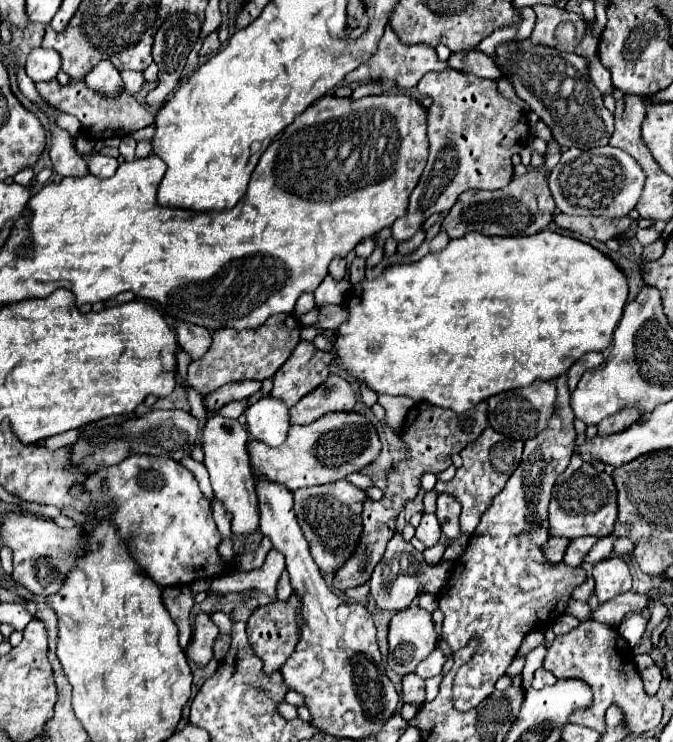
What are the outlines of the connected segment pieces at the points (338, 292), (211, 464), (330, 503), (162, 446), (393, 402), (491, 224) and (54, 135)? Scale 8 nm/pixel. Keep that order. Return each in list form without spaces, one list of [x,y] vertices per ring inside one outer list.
[[[327,275],[325,279],[323,279],[323,283],[315,289],[315,305],[317,307],[323,307],[323,305],[333,305],[333,303],[341,303],[343,301],[343,297],[345,297],[345,293],[347,293],[347,289],[349,289],[351,285],[343,279],[343,281],[335,281],[331,275]]]
[[[213,415],[203,427],[203,453],[205,467],[211,475],[215,499],[231,515],[233,535],[255,535],[259,531],[259,499],[255,493],[255,477],[247,453],[247,431],[239,421]]]
[[[341,479],[329,485],[297,489],[293,497],[295,497],[297,521],[303,529],[303,535],[309,543],[309,549],[317,567],[323,573],[335,573],[353,555],[353,549],[359,543],[359,537],[363,531],[361,511],[363,511],[367,493],[355,487],[353,483],[349,483],[347,479]]]
[[[173,409],[173,411],[151,411],[143,417],[133,417],[133,419],[113,419],[113,421],[97,421],[91,423],[83,429],[83,435],[77,439],[73,445],[73,463],[79,463],[85,471],[93,471],[95,467],[101,465],[115,465],[121,459],[135,455],[135,453],[145,453],[145,455],[163,455],[171,457],[175,461],[181,461],[191,455],[195,443],[199,437],[199,421],[183,411],[183,409]]]
[[[379,395],[377,401],[383,405],[383,409],[385,409],[385,423],[391,429],[401,427],[401,423],[405,421],[407,411],[415,405],[413,399],[403,397],[403,395]]]
[[[529,171],[523,177],[513,177],[507,187],[497,191],[465,191],[465,195],[459,195],[457,203],[449,209],[447,217],[441,223],[441,229],[447,231],[451,239],[459,239],[469,231],[499,237],[535,235],[553,221],[553,213],[555,203],[547,187],[545,173]]]
[[[51,121],[51,149],[49,157],[53,161],[53,169],[61,177],[85,177],[89,175],[87,161],[75,151],[75,139],[63,129],[59,129]]]

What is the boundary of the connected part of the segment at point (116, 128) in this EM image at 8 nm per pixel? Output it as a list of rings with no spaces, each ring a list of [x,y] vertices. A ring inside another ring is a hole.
[[[53,79],[53,81],[45,81],[45,83],[35,83],[35,87],[47,103],[51,103],[53,107],[57,107],[63,113],[77,117],[81,121],[81,133],[95,139],[95,141],[103,141],[103,139],[109,139],[109,137],[115,137],[121,133],[131,133],[131,131],[143,129],[143,127],[151,125],[155,119],[127,91],[121,93],[117,99],[107,99],[107,97],[91,91],[89,87],[85,87],[83,81],[71,81],[67,85],[59,85]]]

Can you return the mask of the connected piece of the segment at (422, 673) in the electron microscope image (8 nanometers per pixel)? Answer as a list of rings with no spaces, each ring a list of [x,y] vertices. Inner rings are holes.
[[[437,647],[427,659],[423,659],[419,665],[417,665],[417,669],[415,669],[415,673],[419,675],[419,677],[423,677],[423,679],[429,679],[429,677],[435,677],[435,675],[439,675],[441,673],[441,669],[443,669],[443,665],[445,665],[445,655],[443,655],[443,651]]]

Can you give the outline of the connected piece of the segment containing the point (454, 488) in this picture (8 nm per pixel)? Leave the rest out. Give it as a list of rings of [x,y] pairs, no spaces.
[[[487,427],[473,443],[469,443],[469,447],[461,451],[463,465],[457,469],[455,477],[451,481],[437,481],[435,485],[437,493],[451,493],[463,505],[463,511],[461,511],[463,533],[475,531],[477,523],[481,521],[481,515],[487,511],[493,497],[501,493],[509,475],[517,469],[517,463],[521,461],[521,451],[523,451],[523,441],[511,441],[505,435]]]

